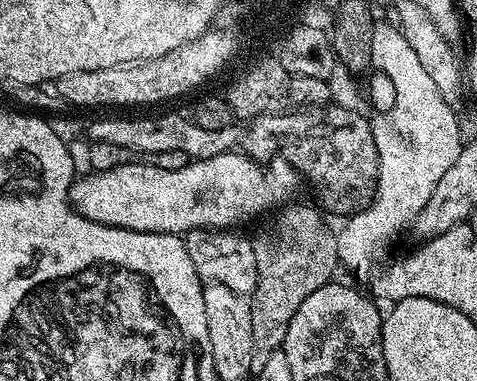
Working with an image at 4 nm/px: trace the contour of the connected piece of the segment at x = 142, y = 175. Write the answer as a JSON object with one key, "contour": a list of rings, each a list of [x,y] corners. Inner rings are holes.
{"contour":[[[239,152],[219,154],[213,158],[197,158],[189,161],[188,165],[171,170],[158,168],[148,160],[129,160],[109,170],[97,170],[90,174],[79,175],[73,181],[68,200],[86,220],[117,226],[123,230],[146,232],[147,234],[178,234],[185,235],[190,230],[226,230],[240,228],[243,222],[256,218],[259,214],[275,211],[299,192],[302,187],[300,173],[285,160],[271,159],[267,164],[255,162]]]}

